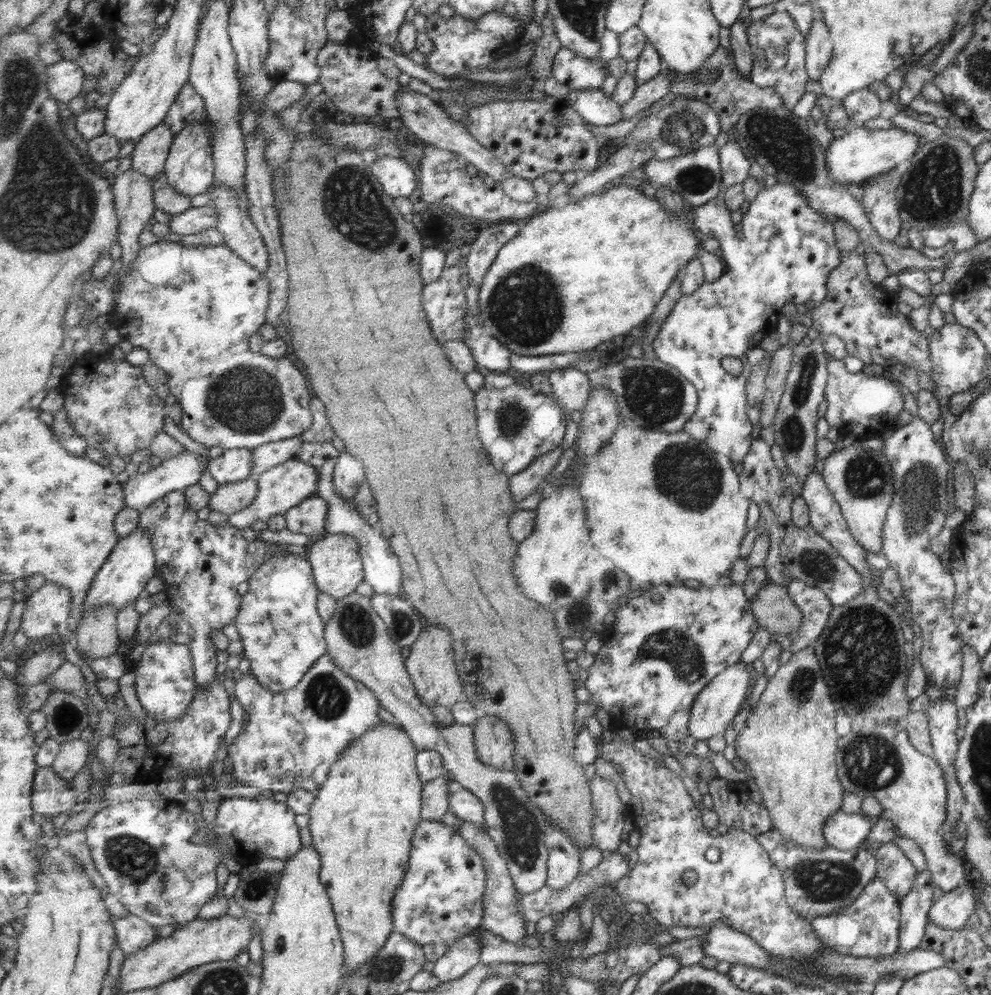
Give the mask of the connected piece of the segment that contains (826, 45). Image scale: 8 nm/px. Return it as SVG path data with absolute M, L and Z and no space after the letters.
M821 17L811 21L809 30L804 36L804 68L807 78L819 84L819 76L832 54L831 39L828 28L824 25Z

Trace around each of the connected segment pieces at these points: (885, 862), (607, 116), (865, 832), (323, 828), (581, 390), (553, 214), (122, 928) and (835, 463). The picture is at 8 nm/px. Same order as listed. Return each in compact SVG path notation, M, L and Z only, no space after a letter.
M886 842L877 848L874 855L875 876L886 886L891 894L902 898L911 888L916 870L910 860L893 842Z
M571 89L565 100L587 123L611 126L623 121L623 106L607 96L603 90Z
M841 810L830 814L823 823L823 839L827 847L851 850L868 840L873 820L861 813L847 814Z
M387 722L370 728L365 734L362 734L344 753L340 754L337 762L334 762L329 769L329 778L324 782L321 790L315 792L316 797L310 812L310 834L312 836L312 845L319 851L321 855L321 872L320 877L323 884L327 887L329 896L332 898L333 910L336 914L336 921L340 926L340 935L344 942L345 953L345 978L354 975L360 966L367 964L373 957L387 944L391 933L395 932L396 926L393 924L393 901L396 890L404 881L405 875L408 873L410 864L410 854L412 853L412 840L420 822L424 819L422 814L422 797L424 783L417 770L416 758L418 750L412 738L404 731L403 727L398 727Z
M581 367L550 371L548 382L551 384L551 392L570 412L583 411L590 401L592 384Z
M627 185L613 186L601 195L583 197L580 201L570 202L563 208L549 208L531 218L519 231L519 234L501 248L480 288L478 320L486 328L486 331L491 336L498 338L512 354L542 356L594 350L598 344L603 344L603 342L607 342L615 336L621 336L621 334L629 334L633 328L644 327L647 324L675 277L681 275L684 266L691 262L693 257L697 258L701 251L698 245L699 240L699 235L694 234L692 212L669 213L661 205L661 200L658 200L657 196L653 199L648 198L639 189Z
M127 914L114 921L117 931L117 941L129 955L147 948L157 938L155 926L149 924L143 917Z
M857 444L832 451L821 461L823 468L820 476L838 504L851 536L866 552L880 554L881 525L894 493L892 472L886 458L879 451Z

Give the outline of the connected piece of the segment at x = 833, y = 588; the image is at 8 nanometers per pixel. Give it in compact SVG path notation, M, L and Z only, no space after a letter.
M759 436L755 437L738 472L740 491L753 504L757 504L759 509L756 532L758 535L766 532L769 537L769 551L763 562L763 569L760 570L773 585L786 587L795 578L823 592L832 606L849 602L866 587L862 577L847 564L845 559L837 555L835 549L822 536L811 530L810 526L795 526L791 522L792 498L786 492L779 469L771 460L770 454L773 451L775 451L774 446L767 445Z

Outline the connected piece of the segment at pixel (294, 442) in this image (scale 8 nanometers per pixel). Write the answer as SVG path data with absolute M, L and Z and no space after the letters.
M302 437L285 438L277 442L265 443L253 449L253 474L260 476L274 466L279 466L293 459L299 447L304 443Z

